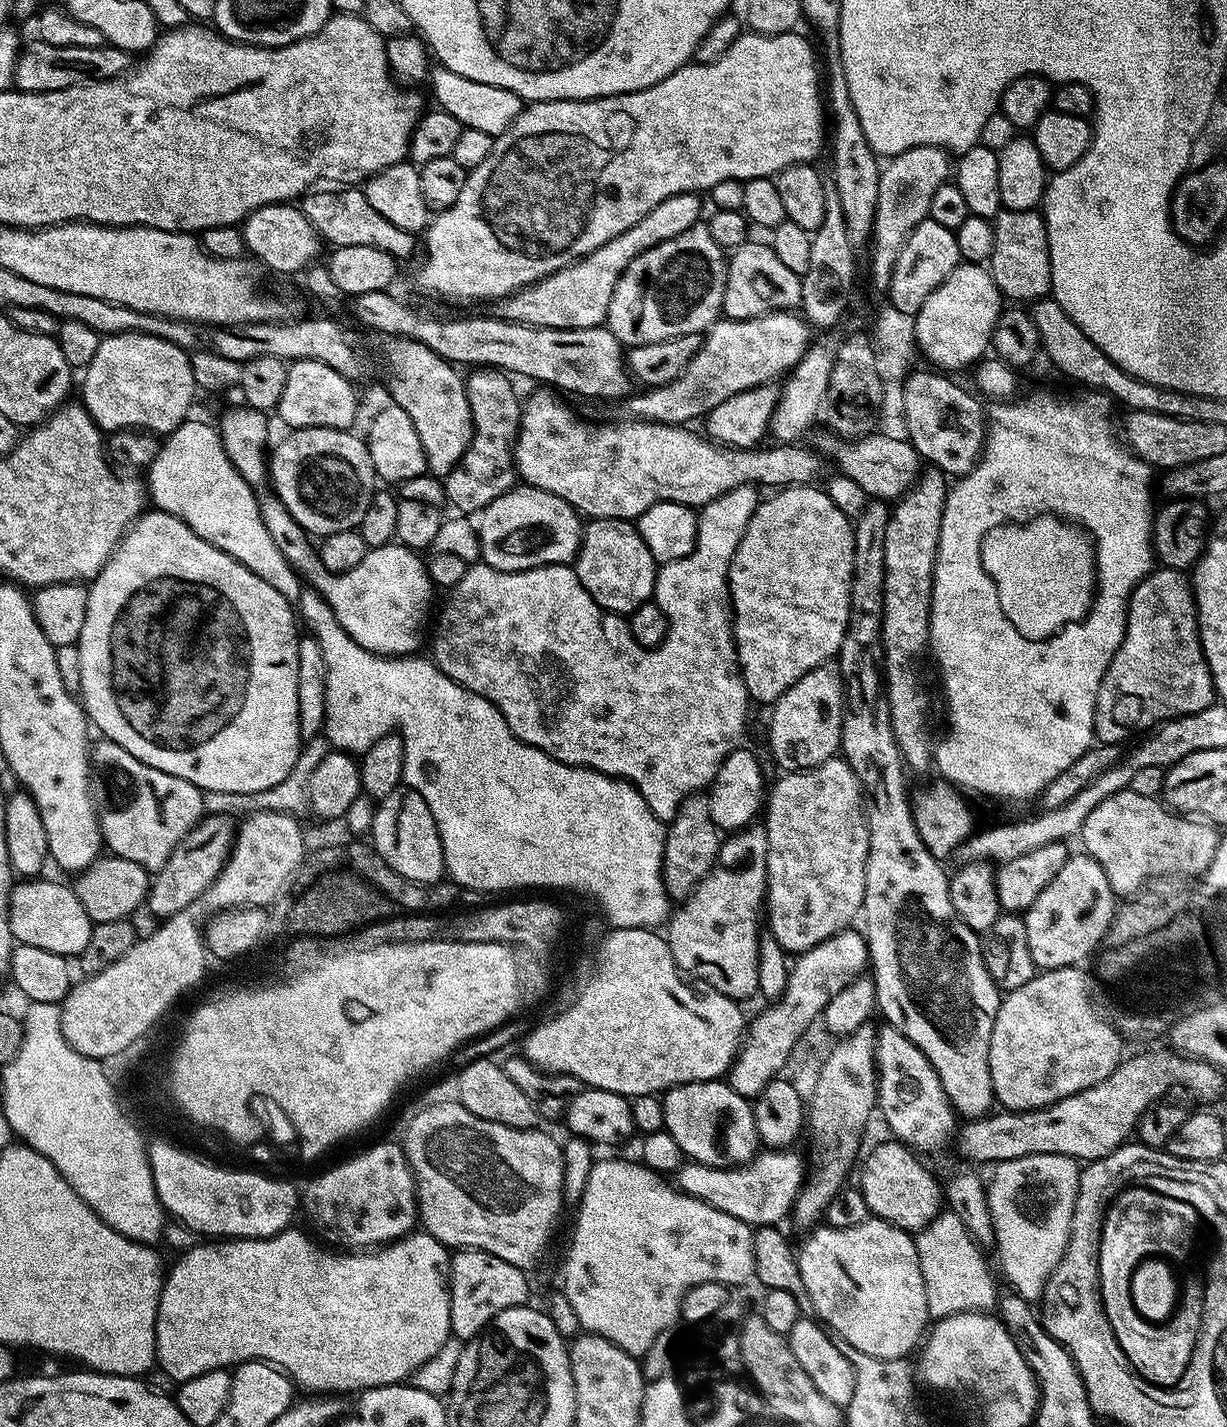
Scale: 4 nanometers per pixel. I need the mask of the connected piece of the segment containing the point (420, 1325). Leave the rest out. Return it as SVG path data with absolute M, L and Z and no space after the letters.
M285 1230L276 1236L267 1236L265 1240L224 1238L219 1242L200 1242L196 1247L185 1251L180 1256L181 1260L169 1272L167 1269L162 1280L160 1299L164 1302L176 1300L177 1381L198 1378L198 1374L206 1374L210 1370L231 1369L246 1360L267 1360L286 1373L297 1389L305 1388L308 1391L305 1393L359 1394L365 1388L380 1388L383 1384L399 1384L407 1381L412 1372L418 1370L418 1366L422 1366L422 1362L438 1354L450 1332L446 1305L446 1285L450 1280L449 1249L423 1230L413 1231L400 1240L393 1240L391 1244L385 1244L375 1250L329 1250L323 1243L317 1242L307 1231L305 1232L296 1232L291 1236L291 1231Z

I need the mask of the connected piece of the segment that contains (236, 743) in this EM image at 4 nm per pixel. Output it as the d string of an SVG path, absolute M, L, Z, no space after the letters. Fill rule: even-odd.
M159 510L145 511L140 519L124 533L123 540L116 545L115 552L104 563L104 569L96 575L95 580L91 581L90 587L88 588L86 622L82 626L82 634L80 635L78 645L78 662L80 663L78 699L84 706L84 712L89 718L91 727L95 731L97 728L100 731L99 735L103 739L112 740L118 746L122 746L122 750L130 750L130 754L134 754L134 758L138 758L138 762L142 762L154 770L162 770L166 774L174 774L204 792L252 792L268 790L271 787L278 786L294 770L295 762L302 745L300 727L298 726L298 642L300 641L300 636L298 635L298 631L296 632L296 624L298 628L298 616L294 611L293 605L286 598L282 598L282 594L278 594L278 590L274 590L274 586L270 586L270 582L262 582L262 578L258 578L258 574L246 570L246 566L242 566L242 562L238 562L234 558L230 558L230 554L218 550L218 546L214 546L210 542L198 538L198 534L194 534L194 530L190 530L190 526L186 526L186 522L182 522L174 514L161 512Z

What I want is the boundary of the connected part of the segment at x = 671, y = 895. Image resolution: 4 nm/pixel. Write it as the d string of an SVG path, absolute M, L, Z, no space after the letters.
M703 791L693 792L678 806L678 814L664 833L664 888L669 901L683 902L716 865L716 855L722 843L722 829L710 814L710 798Z

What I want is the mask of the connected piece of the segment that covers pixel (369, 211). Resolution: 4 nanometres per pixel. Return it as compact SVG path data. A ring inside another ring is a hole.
M336 186L331 190L333 192L309 191L302 200L302 207L306 218L314 226L316 233L320 235L321 241L328 243L329 240L329 245L338 248L342 246L378 246L378 250L386 250L386 254L390 254L397 262L404 262L404 260L410 259L415 252L417 255L417 237L406 230L398 230L398 226L392 225L387 218L382 218L382 214L378 214L378 210L374 210L374 206L370 206L370 202L366 202L366 194L363 187Z

